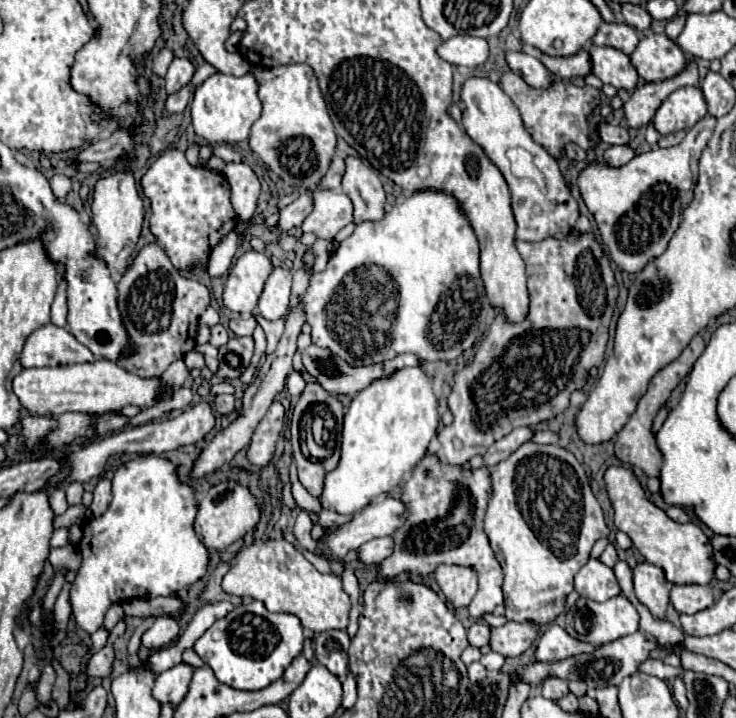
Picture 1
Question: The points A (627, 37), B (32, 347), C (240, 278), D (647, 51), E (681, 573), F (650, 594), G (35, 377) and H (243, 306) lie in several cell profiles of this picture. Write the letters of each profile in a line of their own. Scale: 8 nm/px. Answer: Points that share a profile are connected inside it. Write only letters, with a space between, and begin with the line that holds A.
A
B
C H
D
E
F
G

